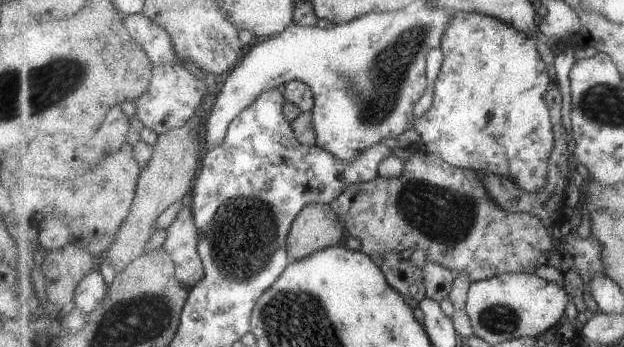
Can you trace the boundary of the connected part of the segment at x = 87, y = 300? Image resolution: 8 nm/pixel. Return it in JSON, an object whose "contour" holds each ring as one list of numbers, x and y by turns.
{"contour":[[99,269,92,271,77,287,74,303,82,313,85,313,85,316,88,316,101,305,107,295,107,289,107,281,103,279]]}

